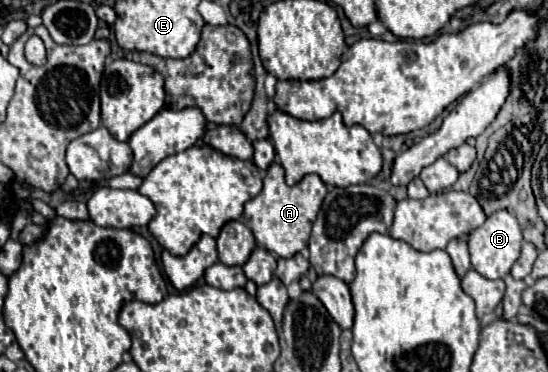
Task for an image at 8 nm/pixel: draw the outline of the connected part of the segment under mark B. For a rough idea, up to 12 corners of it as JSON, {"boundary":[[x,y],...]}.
{"boundary":[[506,209],[468,235],[472,269],[502,279],[522,231]]}

